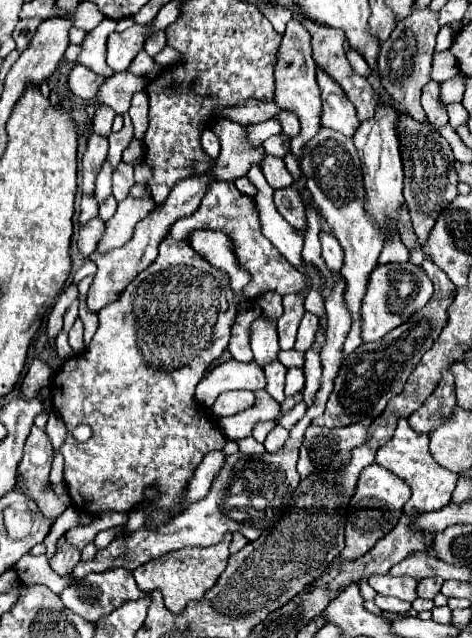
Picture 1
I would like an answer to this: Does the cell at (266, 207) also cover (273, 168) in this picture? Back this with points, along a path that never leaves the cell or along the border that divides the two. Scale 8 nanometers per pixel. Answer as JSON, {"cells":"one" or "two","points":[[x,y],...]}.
{"cells":"two","points":[[260,167],[263,171],[263,176],[265,176],[266,181],[269,183],[269,186],[271,188],[274,188],[274,190]]}

